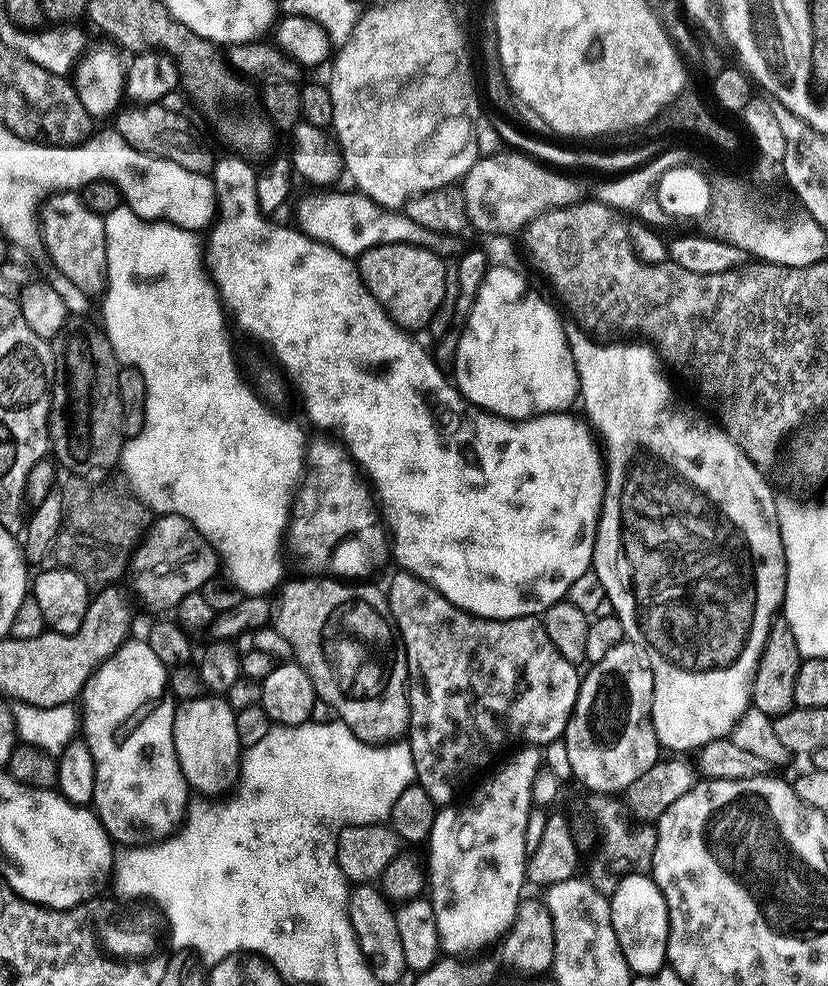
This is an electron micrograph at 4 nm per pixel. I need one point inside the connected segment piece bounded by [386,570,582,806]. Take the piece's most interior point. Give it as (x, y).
(474, 683)

